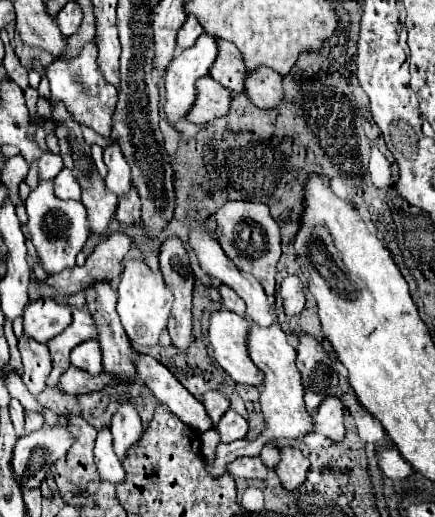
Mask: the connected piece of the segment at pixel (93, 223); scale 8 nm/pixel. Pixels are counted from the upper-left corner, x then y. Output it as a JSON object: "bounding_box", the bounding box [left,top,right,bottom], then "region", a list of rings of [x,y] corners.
{"bounding_box":[52,105,118,237],"region":[[[56,105],[52,107],[52,119],[58,123],[58,129],[56,129],[56,137],[60,141],[60,157],[64,159],[64,167],[72,169],[74,171],[74,177],[78,179],[80,187],[82,187],[82,203],[88,211],[88,219],[90,219],[90,231],[100,235],[100,237],[106,237],[108,235],[108,227],[114,219],[114,211],[118,207],[118,199],[114,199],[114,193],[110,195],[110,191],[106,189],[104,185],[104,179],[100,177],[92,157],[90,157],[90,145],[84,141],[80,129],[78,129],[78,123],[70,117],[70,113],[62,107],[62,105]]]}

